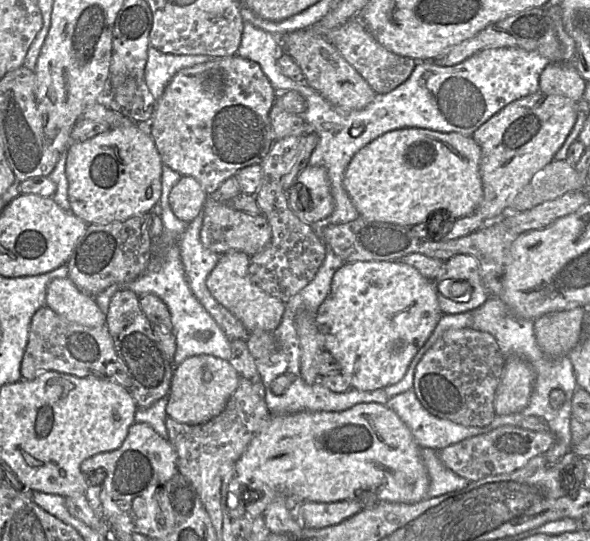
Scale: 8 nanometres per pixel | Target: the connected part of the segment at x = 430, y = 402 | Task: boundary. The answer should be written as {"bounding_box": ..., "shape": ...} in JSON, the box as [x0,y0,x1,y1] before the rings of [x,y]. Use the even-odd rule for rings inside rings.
{"bounding_box":[413,327,506,427],"shape":[[[470,327],[445,331],[416,366],[413,390],[432,415],[463,426],[484,427],[496,416],[494,398],[506,356],[488,332]]]}

